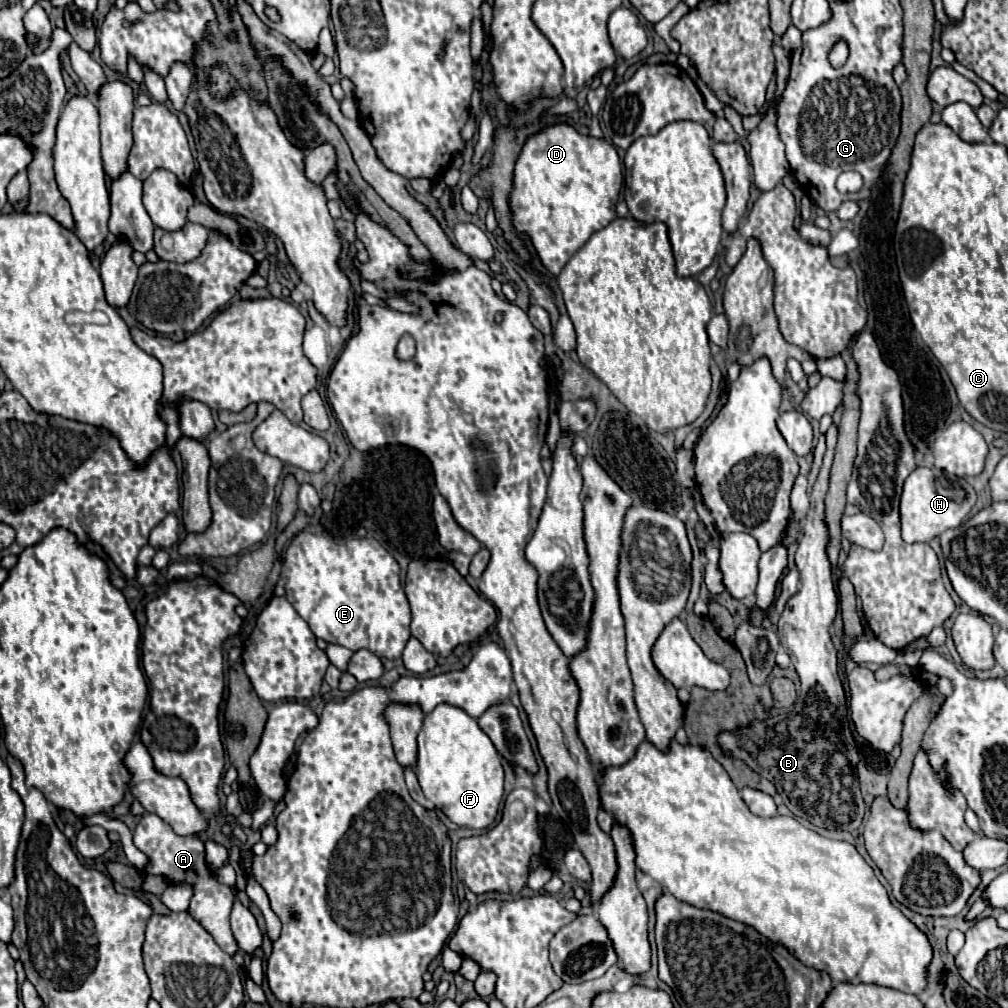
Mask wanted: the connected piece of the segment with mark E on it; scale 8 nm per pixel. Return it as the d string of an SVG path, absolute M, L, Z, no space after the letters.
M301 531L287 549L281 579L285 583L289 603L305 619L317 639L343 645L351 651L367 649L377 657L387 657L393 661L401 657L409 641L411 611L399 581L399 565L375 539L353 539L339 545L323 535Z

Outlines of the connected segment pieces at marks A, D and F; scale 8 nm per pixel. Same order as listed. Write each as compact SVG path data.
M151 813L143 815L141 821L137 823L137 827L133 831L133 843L149 859L141 871L143 875L159 875L173 885L187 883L193 887L193 897L191 897L187 911L191 913L191 917L197 923L201 923L211 933L211 937L217 941L217 945L223 951L233 955L239 949L233 939L231 927L229 927L229 913L231 913L235 895L231 893L231 889L227 885L219 883L215 879L213 871L209 869L209 865L205 861L205 843L197 835L189 835L189 837L177 835L161 817L151 815Z
M569 123L549 125L543 131L531 135L515 159L513 185L509 193L509 211L513 227L519 235L525 235L531 241L531 247L543 267L557 277L567 265L569 257L573 257L573 253L577 253L577 249L581 249L581 245L585 245L585 241L589 241L593 233L597 233L617 217L615 205L621 187L621 159L611 143L591 135L581 135Z
M437 705L431 713L425 715L423 727L417 735L417 763L415 763L415 773L419 779L419 785L425 793L425 797L435 803L437 809L441 809L453 823L469 829L485 829L493 823L501 797L503 797L503 765L501 757L495 749L495 745L489 741L485 731L479 727L477 719L469 717L463 709L453 707L453 705Z

